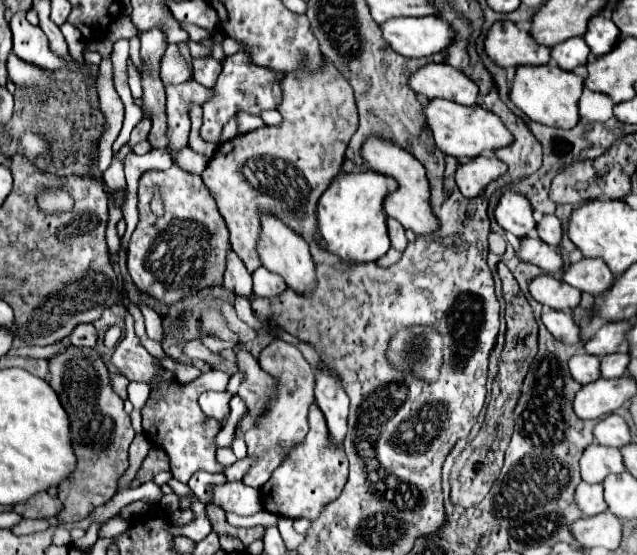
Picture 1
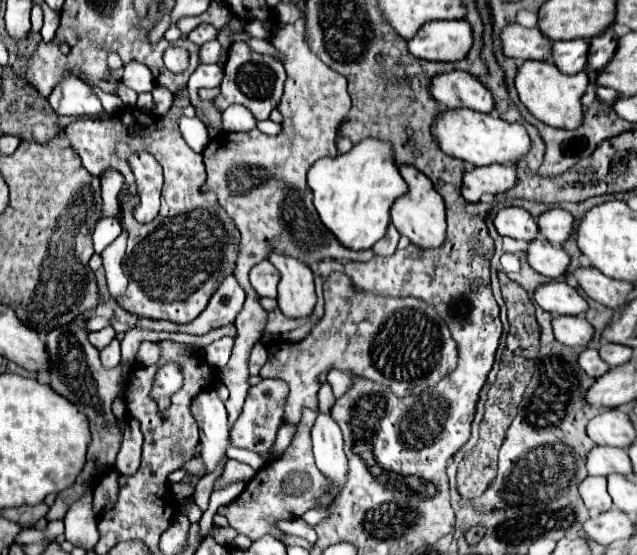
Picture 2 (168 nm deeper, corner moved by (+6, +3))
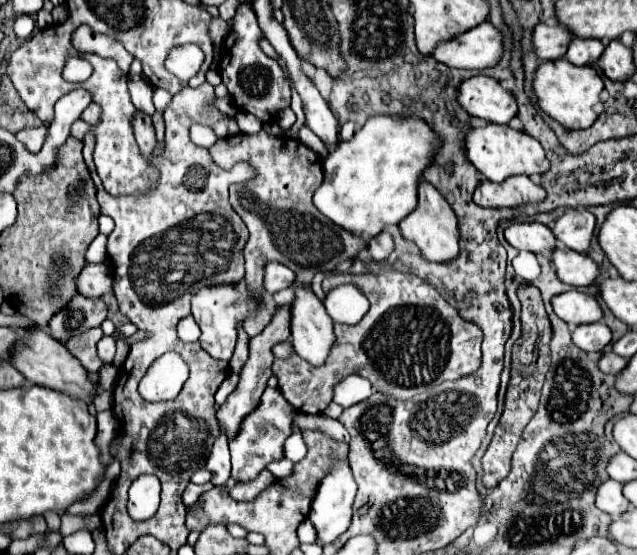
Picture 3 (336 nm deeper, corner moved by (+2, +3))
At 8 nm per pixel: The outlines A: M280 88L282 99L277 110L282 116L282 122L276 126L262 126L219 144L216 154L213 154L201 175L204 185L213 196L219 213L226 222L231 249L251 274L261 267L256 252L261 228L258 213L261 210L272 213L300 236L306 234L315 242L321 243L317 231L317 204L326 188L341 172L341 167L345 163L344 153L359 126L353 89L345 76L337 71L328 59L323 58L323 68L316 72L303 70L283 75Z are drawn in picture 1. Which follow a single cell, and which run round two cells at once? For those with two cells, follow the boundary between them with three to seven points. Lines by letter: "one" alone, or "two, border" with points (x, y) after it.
A: one

